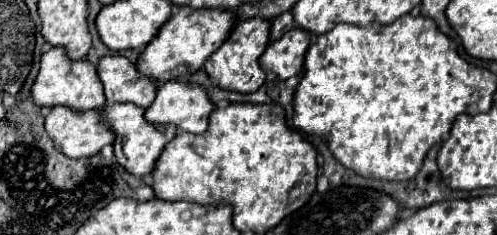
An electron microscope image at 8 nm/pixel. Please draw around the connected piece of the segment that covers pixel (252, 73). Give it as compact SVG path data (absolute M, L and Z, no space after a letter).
M240 20L238 26L230 32L228 40L206 60L206 72L210 80L224 88L224 90L234 90L234 92L256 92L264 80L266 72L260 66L260 56L264 54L268 42L270 42L270 20Z

